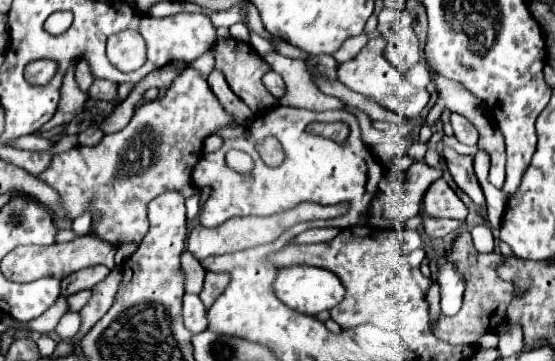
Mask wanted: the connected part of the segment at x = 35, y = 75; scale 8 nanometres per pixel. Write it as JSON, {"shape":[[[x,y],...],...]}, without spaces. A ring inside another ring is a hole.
{"shape":[[[36,60],[25,67],[25,79],[32,85],[45,85],[51,80],[55,71],[57,71],[57,65],[53,61]]]}

